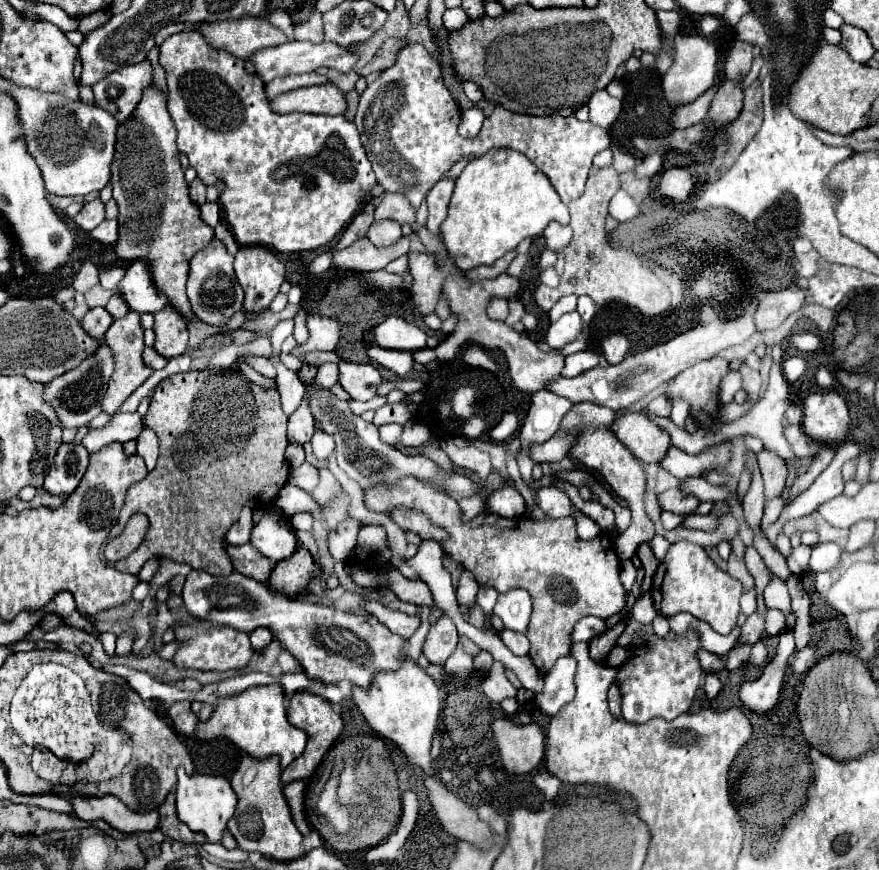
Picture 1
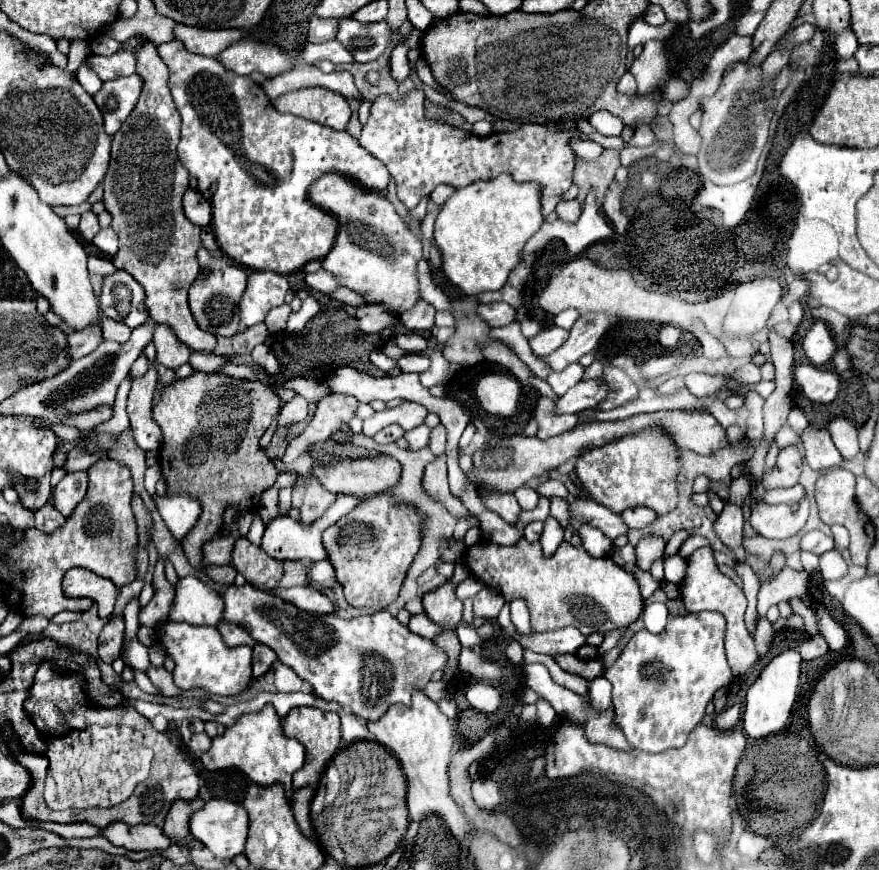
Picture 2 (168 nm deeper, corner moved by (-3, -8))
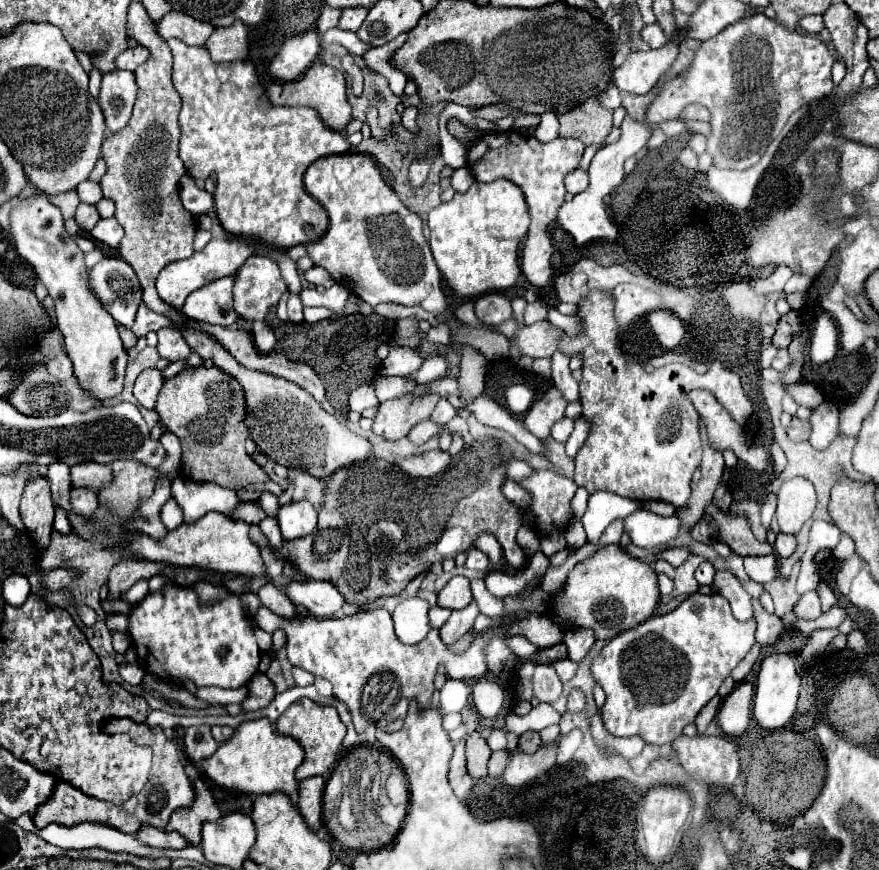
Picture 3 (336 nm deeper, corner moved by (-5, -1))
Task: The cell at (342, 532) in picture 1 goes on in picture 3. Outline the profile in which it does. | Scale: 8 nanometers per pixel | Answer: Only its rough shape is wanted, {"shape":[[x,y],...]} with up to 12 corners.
{"shape":[[289,502],[279,510],[285,540],[317,528],[311,502]]}

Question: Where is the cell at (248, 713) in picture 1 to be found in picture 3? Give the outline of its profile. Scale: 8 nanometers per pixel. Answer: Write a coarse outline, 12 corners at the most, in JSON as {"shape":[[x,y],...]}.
{"shape":[[245,720],[199,762],[219,786],[297,804],[297,740]]}

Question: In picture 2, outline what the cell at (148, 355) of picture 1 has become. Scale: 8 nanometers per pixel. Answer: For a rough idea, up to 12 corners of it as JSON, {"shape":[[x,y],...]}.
{"shape":[[157,371],[133,379],[127,401],[131,429],[143,451],[163,439],[151,417]]}

